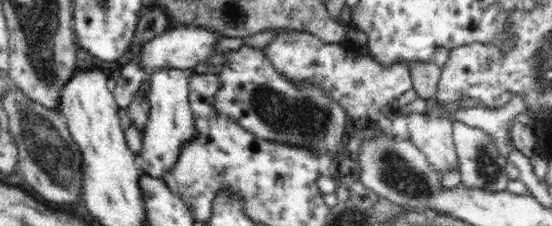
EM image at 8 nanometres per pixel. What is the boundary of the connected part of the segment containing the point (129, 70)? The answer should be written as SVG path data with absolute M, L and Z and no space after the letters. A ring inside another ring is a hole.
M134 57L127 64L120 65L121 74L116 79L115 88L112 88L113 97L119 108L127 110L133 95L143 82L149 81L150 76L143 69L139 57Z

